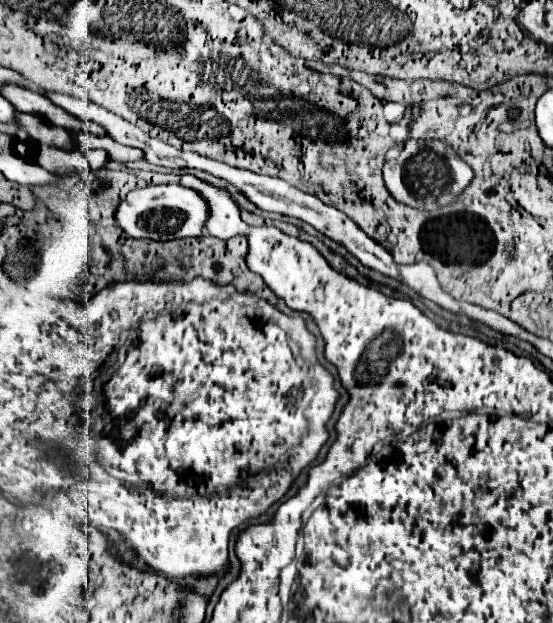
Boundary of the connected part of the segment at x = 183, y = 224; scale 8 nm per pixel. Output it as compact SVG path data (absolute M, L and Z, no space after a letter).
M161 184L133 190L119 204L115 214L119 226L133 238L151 238L151 240L171 240L185 236L201 236L209 220L207 200L193 188L181 184Z

